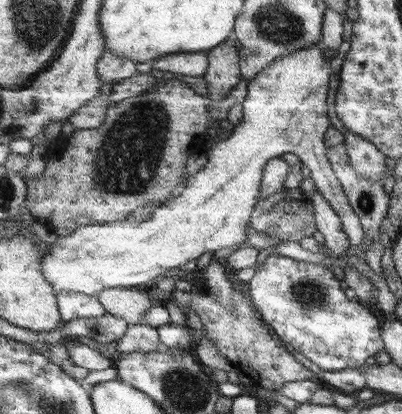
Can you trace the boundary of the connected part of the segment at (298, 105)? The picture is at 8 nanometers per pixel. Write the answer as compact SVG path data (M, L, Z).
M320 40L317 44L313 46L299 49L291 54L286 54L284 57L273 61L267 68L264 68L253 80L249 80L248 93L246 99L244 100L244 110L245 115L242 118L242 121L233 128L231 134L225 139L219 139L214 137L214 144L211 149L208 151L209 160L208 163L194 175L191 175L187 182L185 183L184 190L181 190L179 194L176 194L170 200L167 200L163 206L155 209L155 212L150 215L148 219L139 219L136 223L132 223L128 220L116 221L106 225L87 225L86 227L79 227L74 233L70 235L62 235L54 243L48 243L49 251L46 254L43 254L43 272L48 278L48 281L51 281L51 284L55 287L55 291L71 291L71 292L80 292L85 293L91 296L98 297L98 294L101 291L119 288L122 287L141 287L143 288L146 283L154 281L156 277L164 275L166 271L177 272L178 269L182 268L186 263L198 259L201 255L208 253L208 251L218 251L218 249L228 249L228 247L238 247L246 246L247 240L249 239L248 228L251 225L251 219L253 213L255 212L255 207L259 204L261 199L261 183L263 180L263 171L266 167L266 164L284 153L294 153L298 158L301 159L301 162L309 168L311 171L311 176L315 180L316 187L319 189L319 192L330 202L330 205L338 212L338 215L341 217L343 228L346 230L350 241L353 243L353 249L358 247L358 245L364 245L364 237L367 235L367 231L361 222L361 219L356 215L355 209L352 207L352 204L349 201L347 191L344 189L342 182L339 180L339 177L336 175L335 169L333 168L331 159L328 157L327 151L329 147L325 141L326 132L329 130L330 121L328 120L328 95L330 95L330 75L332 75L332 63L326 57L326 47L323 47L323 40Z

